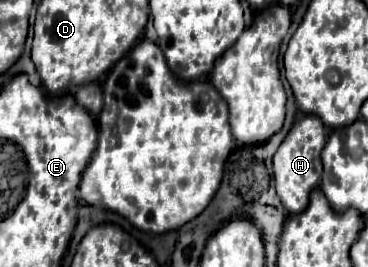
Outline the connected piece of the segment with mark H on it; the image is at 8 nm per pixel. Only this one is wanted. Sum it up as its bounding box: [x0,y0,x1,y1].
[273,115,327,215]

